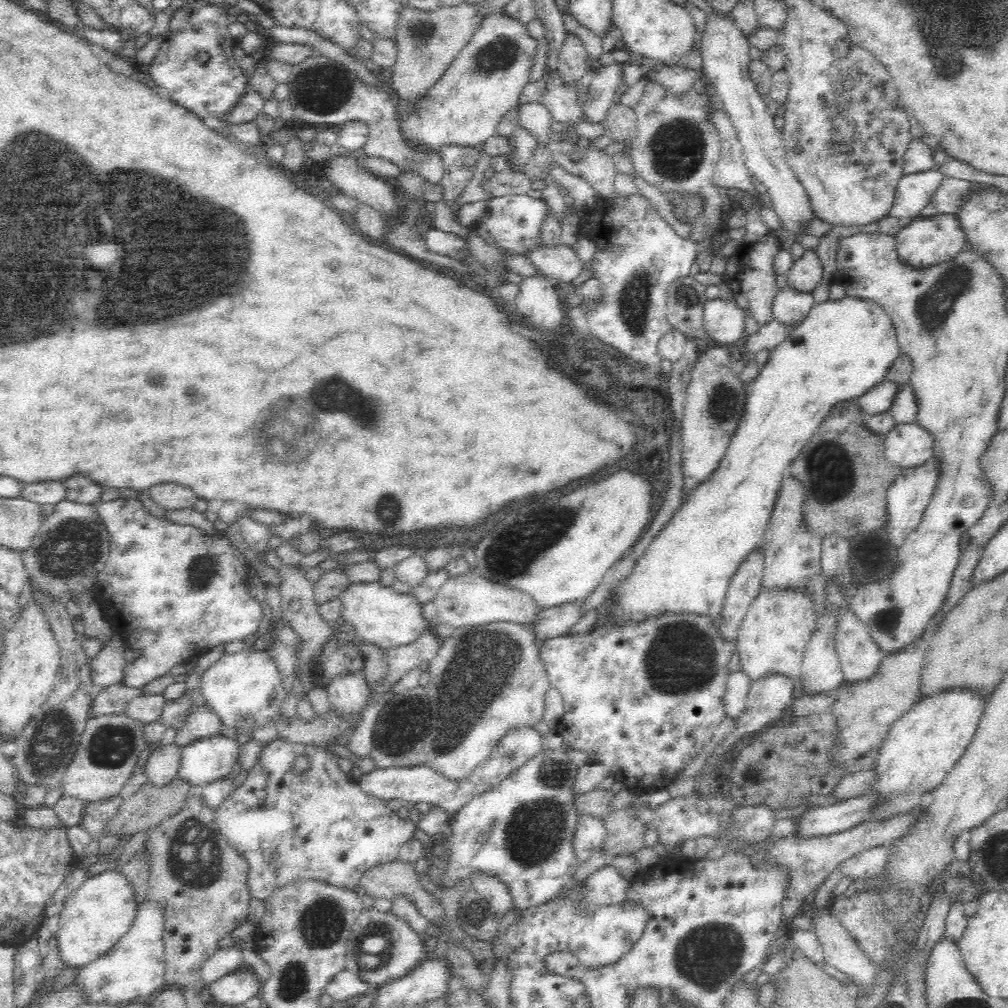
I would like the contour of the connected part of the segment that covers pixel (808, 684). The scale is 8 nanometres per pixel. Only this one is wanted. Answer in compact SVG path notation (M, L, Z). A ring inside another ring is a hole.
M832 617L819 620L819 629L803 652L799 679L806 695L829 695L847 681L833 646L832 622Z

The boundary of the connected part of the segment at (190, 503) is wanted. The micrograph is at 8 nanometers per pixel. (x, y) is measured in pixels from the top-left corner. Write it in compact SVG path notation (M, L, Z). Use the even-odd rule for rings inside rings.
M164 482L164 484L152 484L147 489L150 499L167 511L198 507L196 495L186 486L180 486L174 482Z

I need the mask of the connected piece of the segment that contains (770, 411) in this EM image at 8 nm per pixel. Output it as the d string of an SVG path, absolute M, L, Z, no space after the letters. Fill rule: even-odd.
M846 297L815 304L792 334L769 352L768 360L752 379L742 382L744 404L728 446L716 468L682 494L678 512L652 538L644 553L635 561L632 571L608 589L608 596L598 606L596 623L623 627L670 614L707 615L718 624L729 582L747 556L766 538L772 514L779 501L780 489L787 481L787 468L812 438L823 418L836 402L857 398L884 380L890 364L901 353L890 316L877 303Z

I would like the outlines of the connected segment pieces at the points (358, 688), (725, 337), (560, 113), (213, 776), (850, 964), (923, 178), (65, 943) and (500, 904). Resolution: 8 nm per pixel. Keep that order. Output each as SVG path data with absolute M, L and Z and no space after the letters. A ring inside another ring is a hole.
M363 667L354 670L354 672L348 672L348 674L332 676L324 687L327 689L331 704L337 710L352 712L352 710L356 710L358 706L364 704L368 684Z
M721 299L708 300L703 311L703 323L707 336L720 346L739 351L746 340L747 313L734 302Z
M558 69L547 70L536 83L546 90L540 103L549 108L555 126L580 122L582 111L577 102L577 88L566 82Z
M221 734L201 738L191 745L181 748L181 758L177 778L186 781L189 787L206 787L208 783L224 779L237 762L240 743Z
M812 895L802 902L802 906L797 909L799 915L806 915L810 918L811 933L817 936L817 940L821 942L824 958L823 963L826 963L846 974L849 974L856 983L860 984L860 988L864 989L872 983L874 979L874 963L865 955L863 950L860 950L857 942L851 937L850 931L833 915L831 914L830 906L819 908L814 903Z
M933 169L903 174L896 182L892 206L886 210L886 216L904 220L918 214L930 202L944 177Z
M120 870L87 877L63 904L54 932L58 958L63 967L84 966L106 954L132 926L137 904L128 879Z
M481 872L471 874L471 884L481 898L488 900L488 911L500 922L508 912L516 909L509 884L503 883L498 877Z

